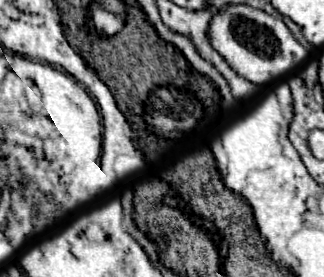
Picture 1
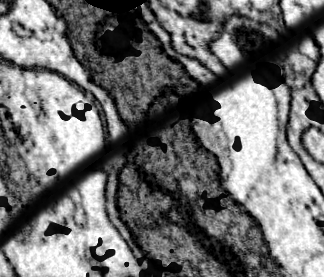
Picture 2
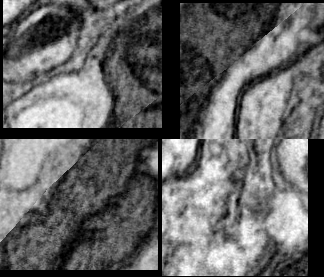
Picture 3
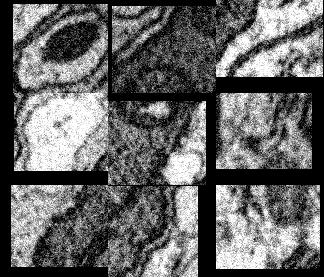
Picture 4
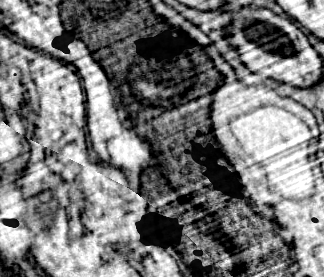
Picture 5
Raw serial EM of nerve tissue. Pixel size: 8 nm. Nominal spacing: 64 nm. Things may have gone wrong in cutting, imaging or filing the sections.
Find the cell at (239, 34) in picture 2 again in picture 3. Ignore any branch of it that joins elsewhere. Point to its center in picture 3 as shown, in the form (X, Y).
(44, 39)

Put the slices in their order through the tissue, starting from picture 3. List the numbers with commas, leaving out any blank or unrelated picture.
3, 5, 4, 1, 2

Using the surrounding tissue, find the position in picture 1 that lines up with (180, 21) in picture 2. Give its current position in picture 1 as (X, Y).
(164, 2)

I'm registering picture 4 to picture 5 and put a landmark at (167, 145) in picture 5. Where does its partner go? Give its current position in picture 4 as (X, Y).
(136, 161)

